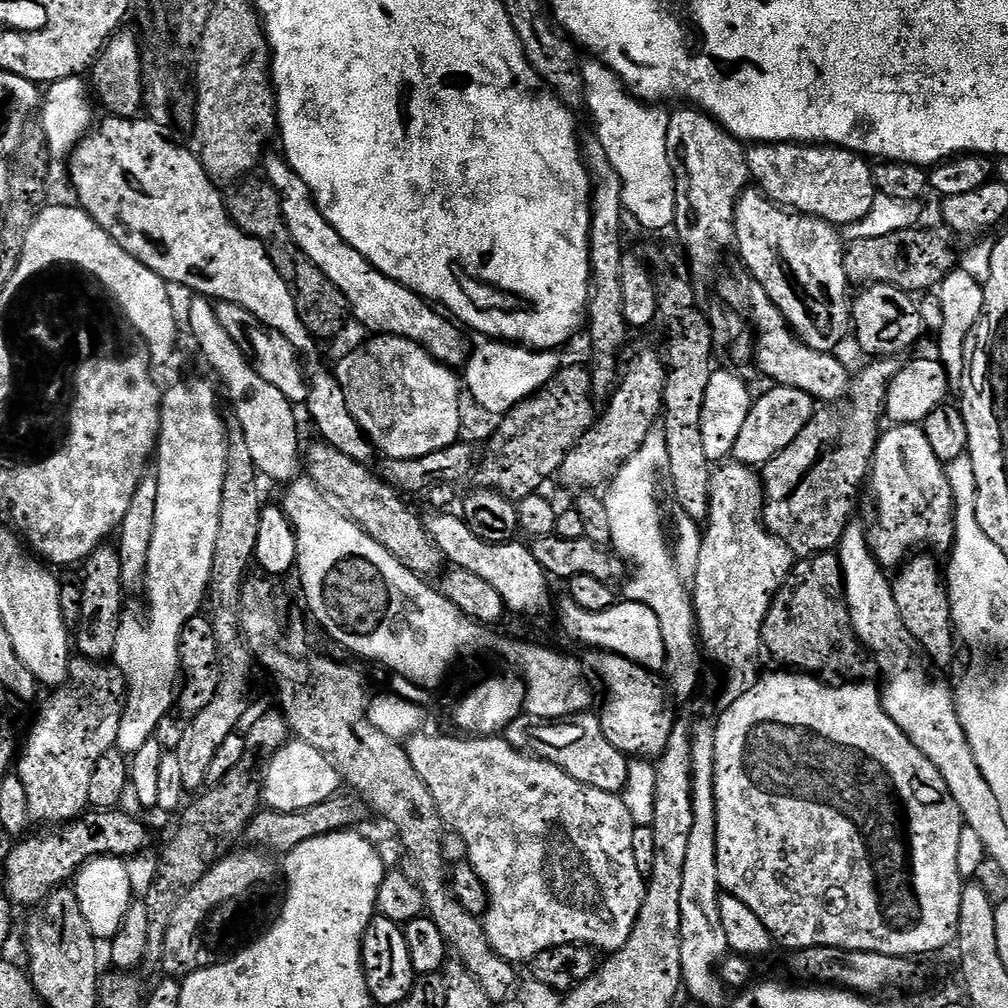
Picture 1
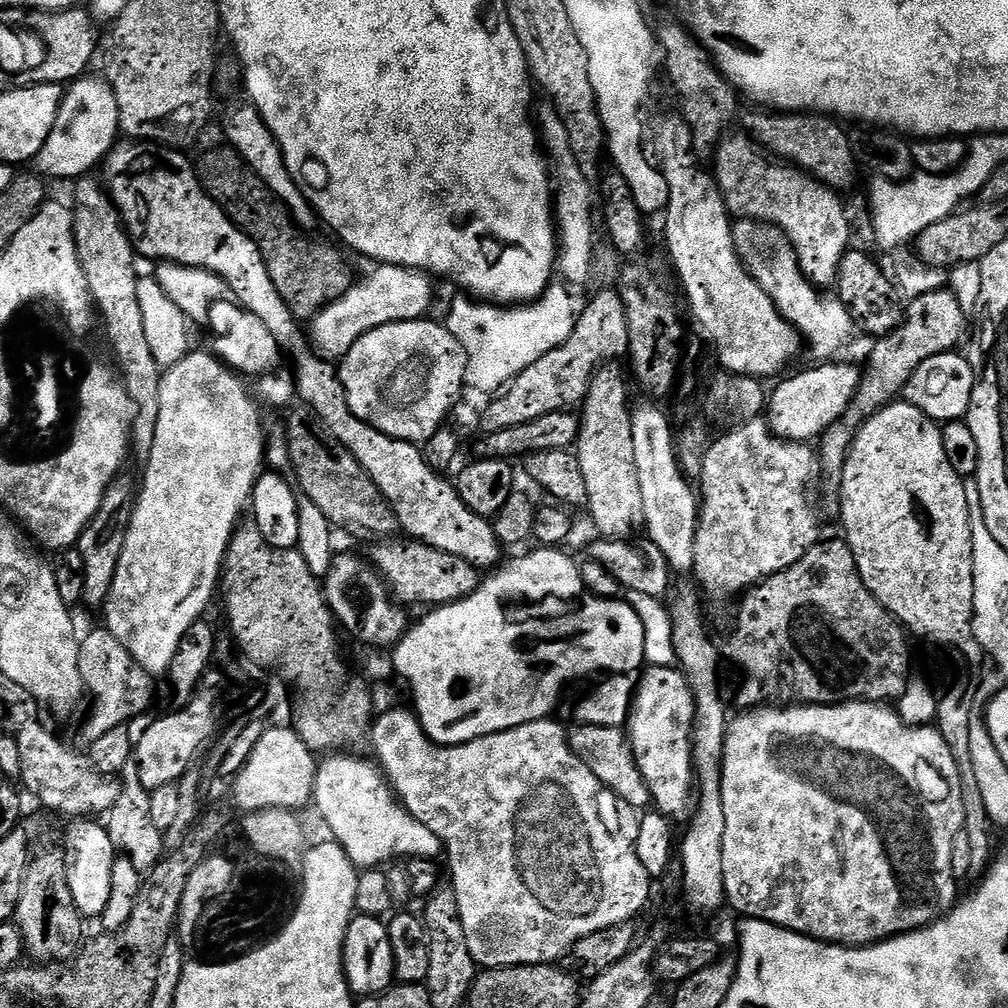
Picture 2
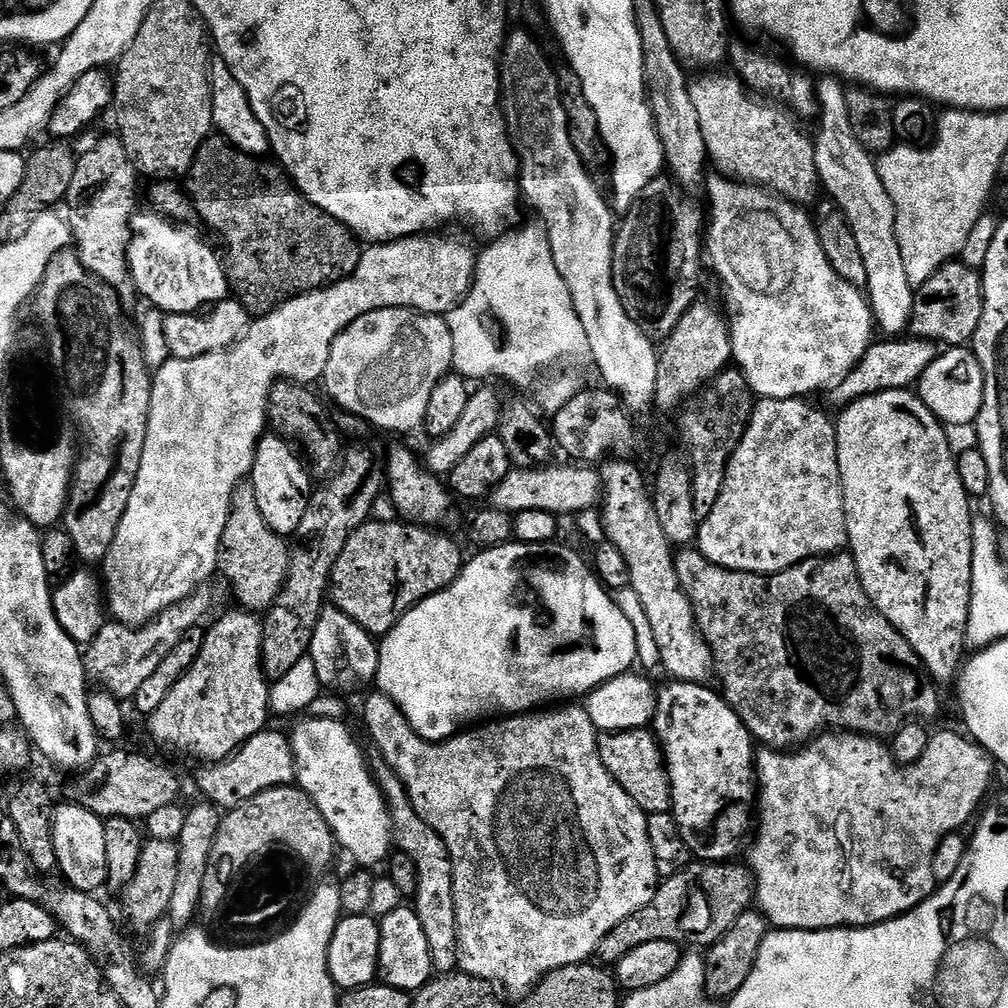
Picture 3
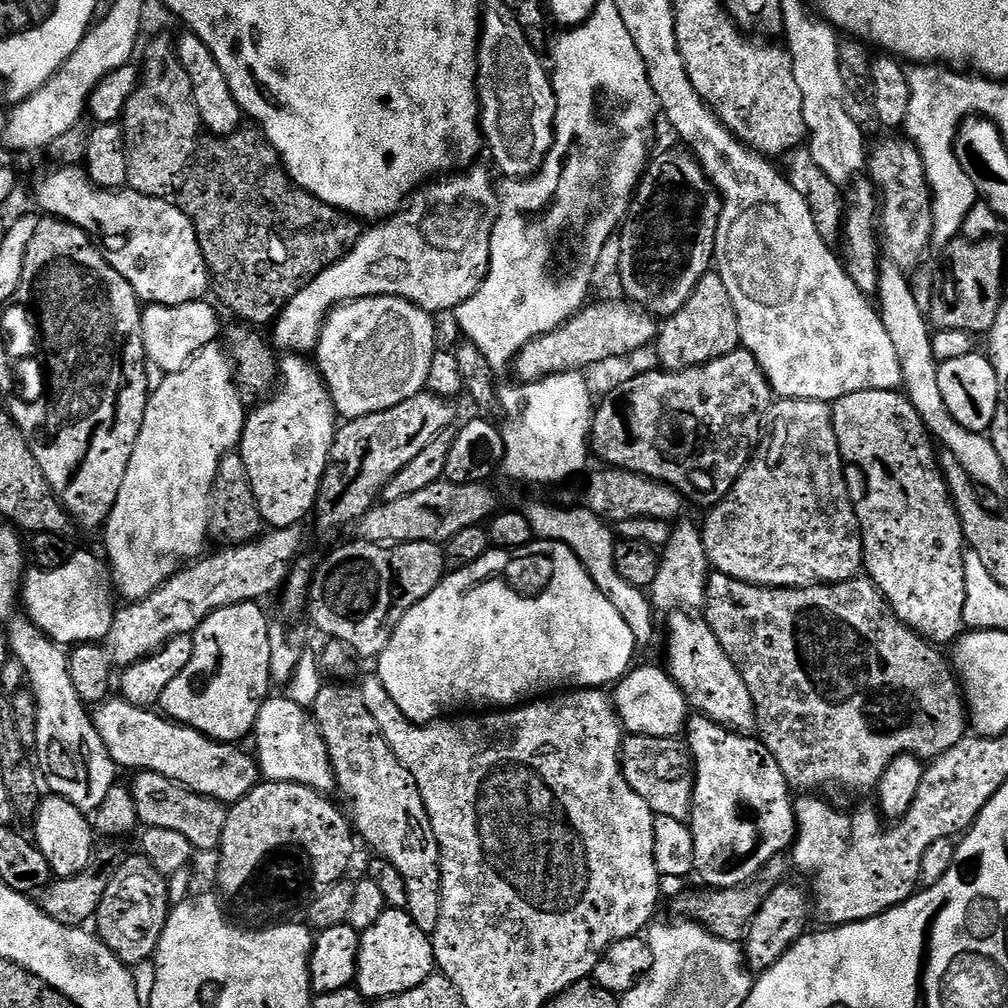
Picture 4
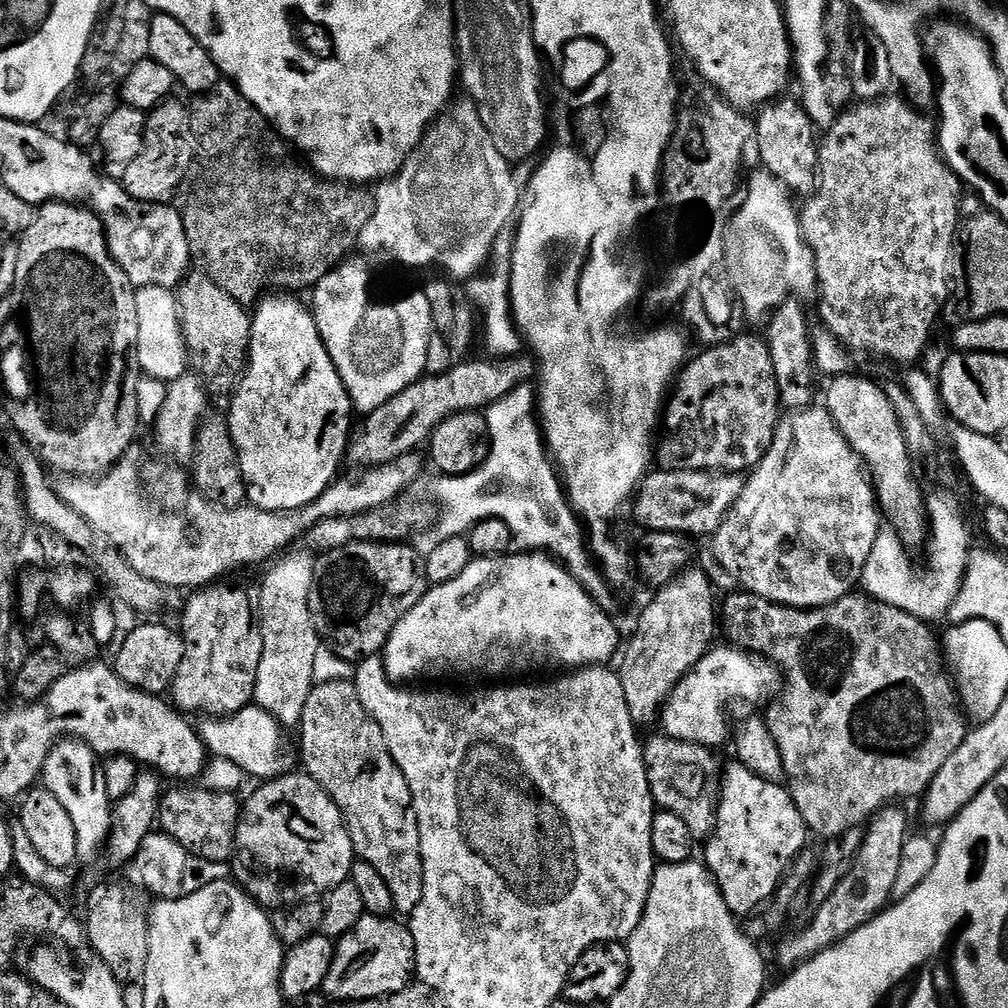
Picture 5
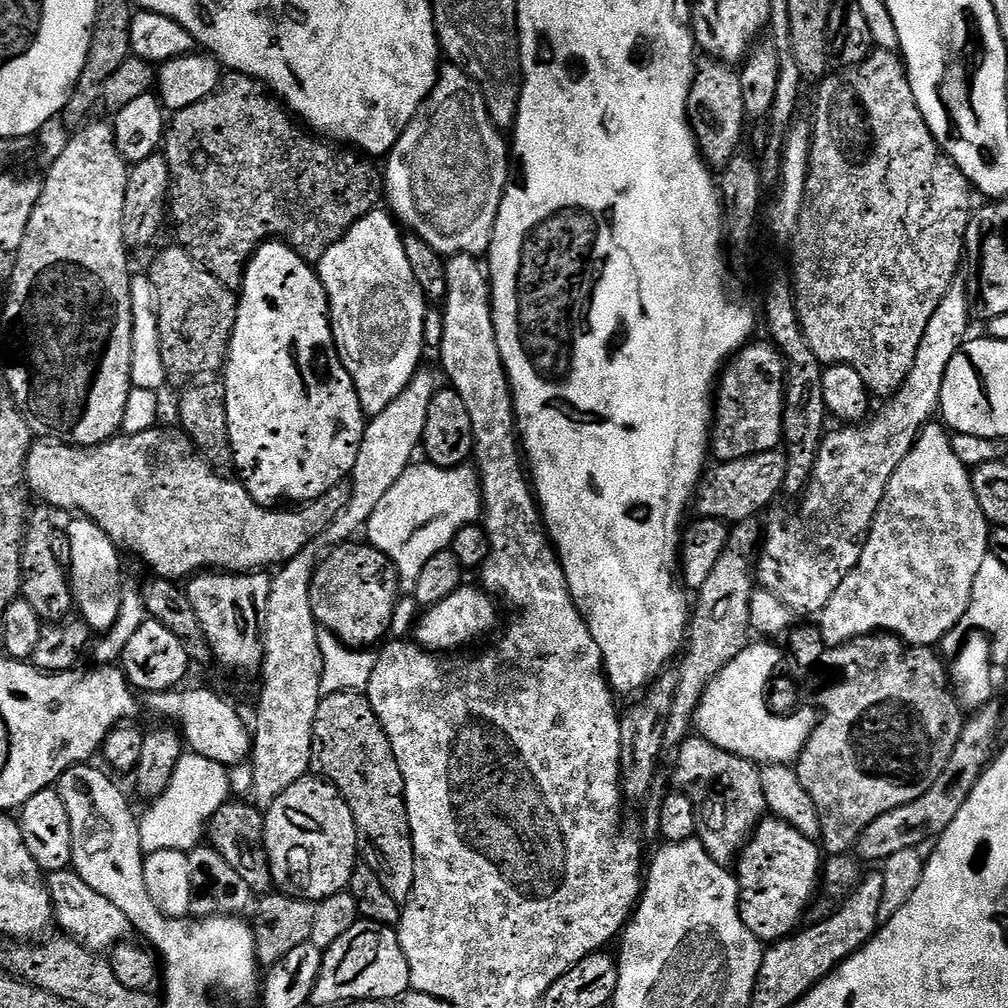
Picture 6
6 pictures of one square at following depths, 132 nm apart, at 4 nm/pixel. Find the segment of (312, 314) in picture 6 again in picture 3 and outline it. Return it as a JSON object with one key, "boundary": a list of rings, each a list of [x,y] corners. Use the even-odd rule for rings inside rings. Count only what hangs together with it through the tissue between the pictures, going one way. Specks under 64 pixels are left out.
{"boundary":[[[279,434],[261,436],[260,443],[256,446],[256,457],[250,473],[254,498],[258,498],[258,510],[262,510],[262,518],[266,518],[266,526],[270,526],[270,530],[285,538],[296,535],[302,517],[306,514],[308,498],[314,491],[313,477],[305,461],[297,453],[296,457],[291,447],[293,448],[293,445]]]}

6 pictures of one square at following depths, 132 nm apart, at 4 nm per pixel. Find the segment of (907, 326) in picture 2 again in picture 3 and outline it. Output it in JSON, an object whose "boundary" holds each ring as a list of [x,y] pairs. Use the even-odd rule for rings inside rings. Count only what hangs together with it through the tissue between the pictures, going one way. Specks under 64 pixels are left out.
{"boundary":[[[960,263],[944,264],[922,287],[915,289],[910,325],[913,337],[944,346],[964,346],[978,330],[984,309],[984,282],[977,269],[975,272],[970,265]]]}

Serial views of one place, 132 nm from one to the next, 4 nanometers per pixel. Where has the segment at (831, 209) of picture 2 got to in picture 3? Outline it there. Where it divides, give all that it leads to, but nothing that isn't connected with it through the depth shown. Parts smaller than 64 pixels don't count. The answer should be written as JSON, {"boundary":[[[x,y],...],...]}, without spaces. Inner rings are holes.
{"boundary":[[[705,71],[688,86],[690,99],[698,110],[711,167],[729,180],[754,184],[794,205],[815,205],[822,185],[814,162],[813,137],[800,129],[801,121],[789,109],[749,92],[739,76],[725,72]]]}

